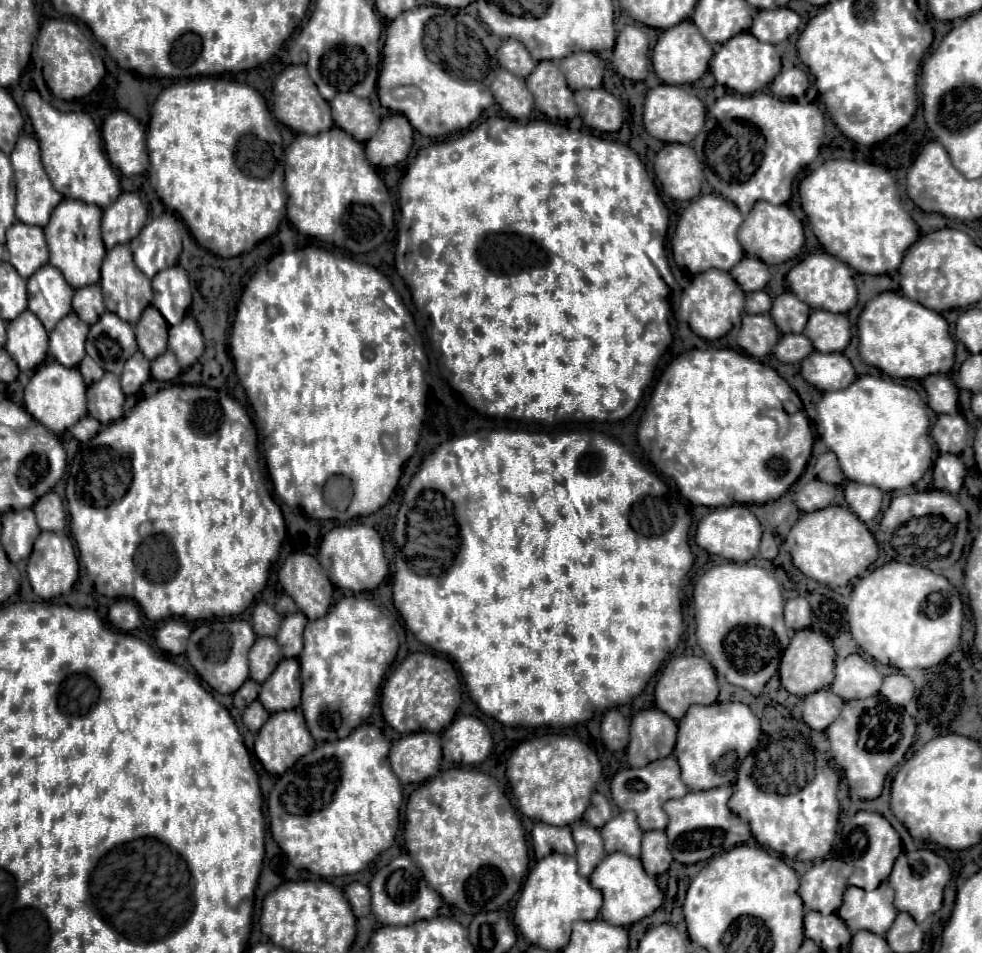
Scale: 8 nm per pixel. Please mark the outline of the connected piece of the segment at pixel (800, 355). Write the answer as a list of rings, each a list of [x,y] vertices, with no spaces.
[[[783,335],[777,347],[773,349],[773,355],[783,363],[799,363],[813,351],[811,341],[805,335]]]

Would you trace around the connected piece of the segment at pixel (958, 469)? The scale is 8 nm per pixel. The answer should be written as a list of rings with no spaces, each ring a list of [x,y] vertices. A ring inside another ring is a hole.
[[[939,455],[933,465],[933,485],[935,489],[957,495],[957,491],[963,487],[965,473],[965,465],[957,455]]]

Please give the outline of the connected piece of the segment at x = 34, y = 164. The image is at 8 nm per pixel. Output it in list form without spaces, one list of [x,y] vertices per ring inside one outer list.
[[[21,135],[21,139],[17,139],[17,147],[11,153],[11,165],[13,165],[15,181],[17,181],[17,207],[15,207],[17,219],[21,223],[27,223],[27,225],[45,227],[49,223],[53,209],[63,199],[63,195],[51,185],[51,181],[43,169],[41,149],[39,149],[39,143],[35,137]]]

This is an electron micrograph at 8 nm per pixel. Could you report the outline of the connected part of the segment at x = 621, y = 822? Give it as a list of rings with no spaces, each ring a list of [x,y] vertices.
[[[623,811],[623,813],[615,815],[601,829],[601,837],[605,841],[607,853],[621,851],[631,857],[639,857],[643,829],[637,825],[637,817],[633,815],[633,811]]]

